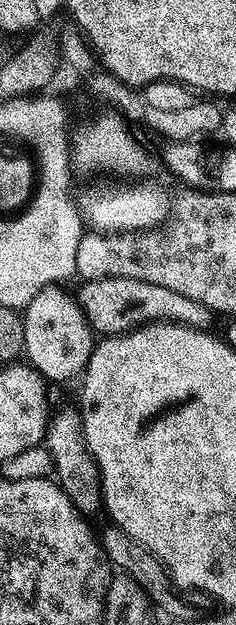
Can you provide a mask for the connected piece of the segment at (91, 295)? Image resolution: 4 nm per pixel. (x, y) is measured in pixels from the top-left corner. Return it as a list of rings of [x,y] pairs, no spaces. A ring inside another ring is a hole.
[[[104,277],[94,281],[85,281],[81,290],[76,290],[77,302],[94,334],[115,337],[119,333],[129,333],[132,329],[139,329],[142,325],[152,325],[159,321],[170,321],[176,325],[186,325],[192,329],[208,330],[209,324],[215,320],[213,310],[195,299],[187,299],[187,295],[179,295],[167,287],[159,287],[159,283],[143,283],[143,279],[123,279],[122,277]]]

